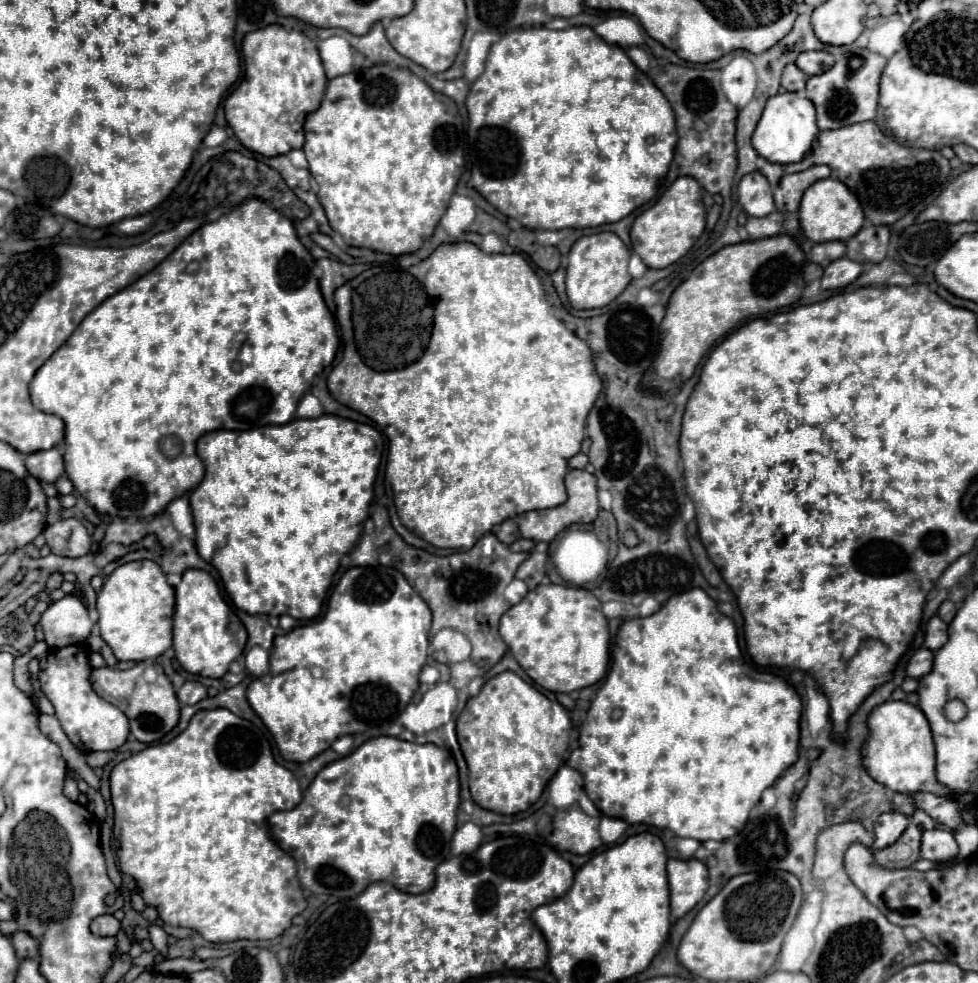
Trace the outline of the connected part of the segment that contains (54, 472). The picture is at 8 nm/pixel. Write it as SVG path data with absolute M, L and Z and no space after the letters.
M58 449L38 451L26 457L26 469L38 481L56 483L64 475L64 457Z

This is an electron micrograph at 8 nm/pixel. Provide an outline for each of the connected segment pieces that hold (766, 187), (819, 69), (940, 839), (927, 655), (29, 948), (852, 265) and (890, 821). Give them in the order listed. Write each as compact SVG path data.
M754 171L738 185L738 199L742 209L752 217L764 217L774 211L774 193L768 179Z
M804 51L798 55L796 65L806 73L806 75L820 75L826 69L830 69L834 65L834 55L828 51Z
M932 829L922 835L922 847L920 847L924 859L940 863L940 861L950 861L958 857L958 843L954 839L952 831L944 829Z
M920 647L914 651L914 655L910 657L910 661L906 663L906 675L920 679L922 675L926 675L932 669L932 661L934 661L934 653L926 647Z
M16 931L12 935L12 943L14 943L14 949L16 949L16 957L20 961L38 957L38 941L34 941L34 937L30 937L28 933Z
M842 257L838 261L832 261L820 279L822 289L840 289L852 283L854 279L860 277L864 265L858 265L858 261L850 261L848 257Z
M892 811L892 813L884 813L878 819L878 825L874 827L874 843L872 849L886 849L886 845L892 845L894 841L898 841L898 837L904 833L908 825L908 817Z

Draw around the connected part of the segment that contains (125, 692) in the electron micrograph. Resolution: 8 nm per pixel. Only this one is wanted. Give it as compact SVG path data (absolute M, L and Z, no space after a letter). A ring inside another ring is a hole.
M140 661L126 671L114 669L114 667L92 669L90 683L102 699L106 699L108 703L116 705L126 713L126 717L130 719L130 733L138 741L144 741L144 743L160 741L178 723L180 703L176 699L172 683L166 679L164 669L158 663Z

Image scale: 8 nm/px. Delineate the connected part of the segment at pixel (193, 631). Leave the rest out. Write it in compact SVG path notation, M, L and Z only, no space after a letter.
M188 569L176 585L174 609L174 651L178 663L194 675L222 677L228 665L238 659L246 645L246 629L236 613L226 605L214 577L200 569Z

